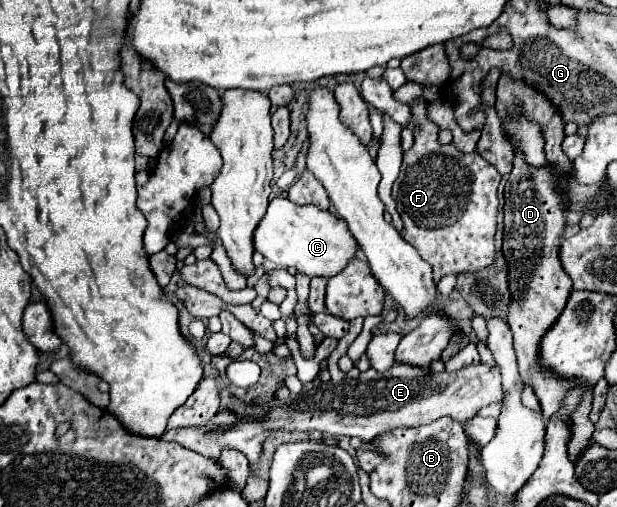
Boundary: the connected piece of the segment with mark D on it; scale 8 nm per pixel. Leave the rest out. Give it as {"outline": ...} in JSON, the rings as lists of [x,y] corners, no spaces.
{"outline":[[[510,74],[500,76],[498,88],[496,88],[496,112],[502,120],[506,120],[506,110],[510,104],[520,104],[522,114],[530,120],[536,120],[542,126],[544,140],[546,140],[546,156],[552,162],[548,168],[528,168],[524,164],[520,152],[516,150],[514,156],[514,170],[510,172],[510,178],[504,188],[504,258],[508,262],[510,270],[510,292],[512,302],[508,308],[508,326],[514,334],[514,350],[518,356],[520,376],[524,382],[528,382],[542,408],[542,416],[548,422],[562,406],[564,396],[574,386],[580,386],[580,380],[564,380],[562,376],[556,376],[552,370],[540,366],[540,340],[542,336],[552,328],[552,324],[562,314],[566,300],[572,290],[570,276],[562,270],[558,248],[562,242],[562,234],[566,228],[564,220],[564,192],[556,188],[558,176],[568,174],[572,168],[572,162],[564,156],[560,144],[564,140],[564,126],[562,114],[554,104],[538,90],[534,90],[530,84],[522,80],[514,80]]]}

